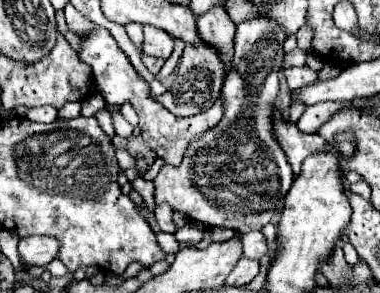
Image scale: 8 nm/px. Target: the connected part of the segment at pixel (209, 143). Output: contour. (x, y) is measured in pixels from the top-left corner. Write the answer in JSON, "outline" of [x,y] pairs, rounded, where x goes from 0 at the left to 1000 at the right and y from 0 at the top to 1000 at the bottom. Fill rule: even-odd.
{"outline":[[[671,55],[624,89],[618,116],[618,191],[613,191],[613,239],[597,259],[587,287],[587,375],[592,396],[571,423],[571,437],[539,451],[524,478],[513,478],[497,512],[487,519],[487,539],[476,567],[429,567],[418,580],[418,601],[408,608],[408,689],[445,689],[461,724],[487,730],[497,751],[534,758],[539,771],[582,771],[608,778],[618,792],[661,792],[687,785],[697,765],[734,744],[745,717],[745,676],[761,655],[771,628],[771,587],[766,567],[718,471],[718,430],[713,430],[713,389],[718,389],[718,341],[734,314],[734,239],[745,205],[745,143],[750,143],[750,96],[734,89],[708,55]],[[566,614],[603,614],[582,635],[566,628]]]}

